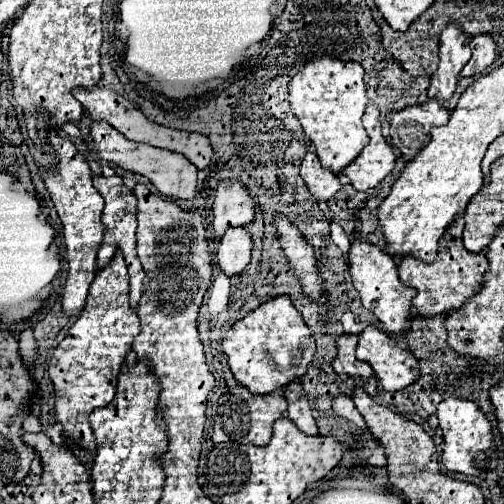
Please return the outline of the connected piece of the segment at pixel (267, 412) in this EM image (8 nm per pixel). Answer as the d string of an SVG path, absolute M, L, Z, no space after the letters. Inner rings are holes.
M237 386L233 392L223 394L219 398L217 412L213 416L213 442L225 442L225 436L229 436L231 442L239 444L253 444L253 446L267 446L273 432L273 422L281 418L287 410L287 400L279 394L267 394L267 396L255 396L247 388Z

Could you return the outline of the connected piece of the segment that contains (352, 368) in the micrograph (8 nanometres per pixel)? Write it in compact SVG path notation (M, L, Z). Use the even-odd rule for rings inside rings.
M341 334L337 338L337 358L333 360L335 372L347 376L361 376L361 378L373 376L373 368L367 362L355 358L355 346L357 346L355 334Z

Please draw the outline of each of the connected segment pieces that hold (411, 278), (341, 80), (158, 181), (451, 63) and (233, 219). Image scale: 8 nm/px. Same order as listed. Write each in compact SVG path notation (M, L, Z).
M455 218L451 226L445 230L443 238L439 240L439 252L433 264L425 260L417 260L411 256L403 256L399 264L399 278L403 280L405 286L411 286L417 290L413 298L413 306L419 316L435 316L435 314L447 314L463 306L467 298L471 298L483 282L483 274L489 266L485 254L473 254L465 250L461 242L461 232L463 232L463 218Z
M329 56L309 60L289 82L289 102L305 134L315 144L321 166L333 174L341 174L367 146L369 138L361 126L367 90L363 84L363 66L359 62L345 62Z
M95 120L91 124L91 138L95 142L95 148L101 156L101 160L113 162L113 164L121 166L123 170L129 170L129 172L135 172L135 174L149 178L151 184L159 190L159 194L169 196L169 198L181 198L181 200L191 200L195 196L197 168L181 154L175 154L175 152L169 152L163 148L153 148L149 144L131 142L119 130L115 130L113 126L109 126L103 120Z
M447 26L439 38L439 68L431 76L427 96L435 100L449 100L455 92L459 72L469 58L469 36L459 26Z
M221 180L215 190L213 230L223 236L233 226L247 226L255 216L255 200L239 180Z

